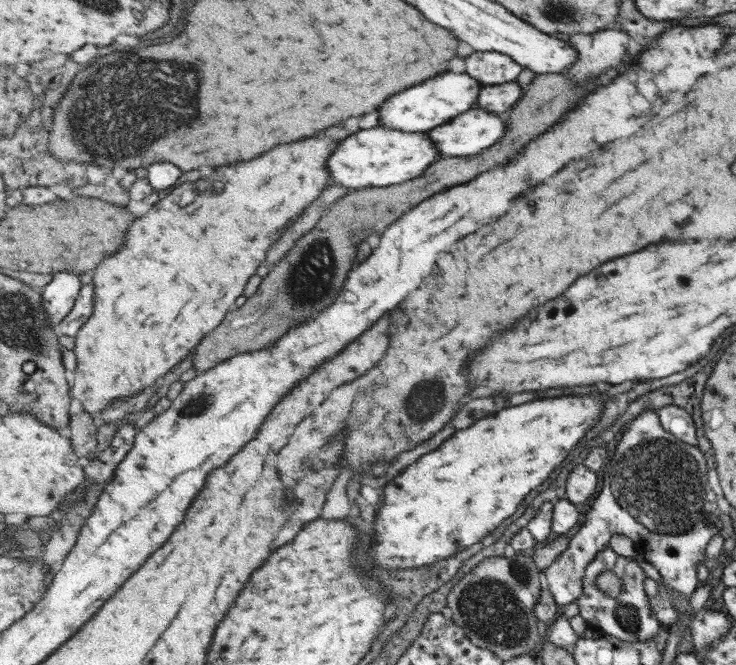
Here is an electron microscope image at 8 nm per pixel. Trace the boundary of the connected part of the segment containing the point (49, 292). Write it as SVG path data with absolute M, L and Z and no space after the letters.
M57 274L55 280L42 289L44 307L52 326L58 326L73 310L83 290L79 274Z

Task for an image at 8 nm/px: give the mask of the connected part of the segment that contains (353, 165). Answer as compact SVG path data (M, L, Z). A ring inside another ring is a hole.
M384 127L361 130L341 142L341 150L333 154L333 182L347 189L388 187L411 181L426 173L428 166L445 158L427 133L407 133Z

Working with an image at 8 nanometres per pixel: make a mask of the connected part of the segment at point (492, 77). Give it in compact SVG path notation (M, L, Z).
M475 51L467 57L462 64L466 67L465 72L480 80L485 85L498 85L513 82L517 80L517 76L523 72L524 66L521 66L511 56L502 53L493 53L490 51Z

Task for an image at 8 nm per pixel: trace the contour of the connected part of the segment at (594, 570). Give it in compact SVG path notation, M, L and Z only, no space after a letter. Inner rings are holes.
M610 547L601 551L588 566L584 576L583 593L577 602L581 608L580 616L588 626L603 635L611 635L625 642L651 642L661 632L663 624L653 611L652 599L644 583L646 578L643 568L635 559L617 554ZM607 571L616 572L623 579L624 591L619 598L613 598L600 589L599 578Z

